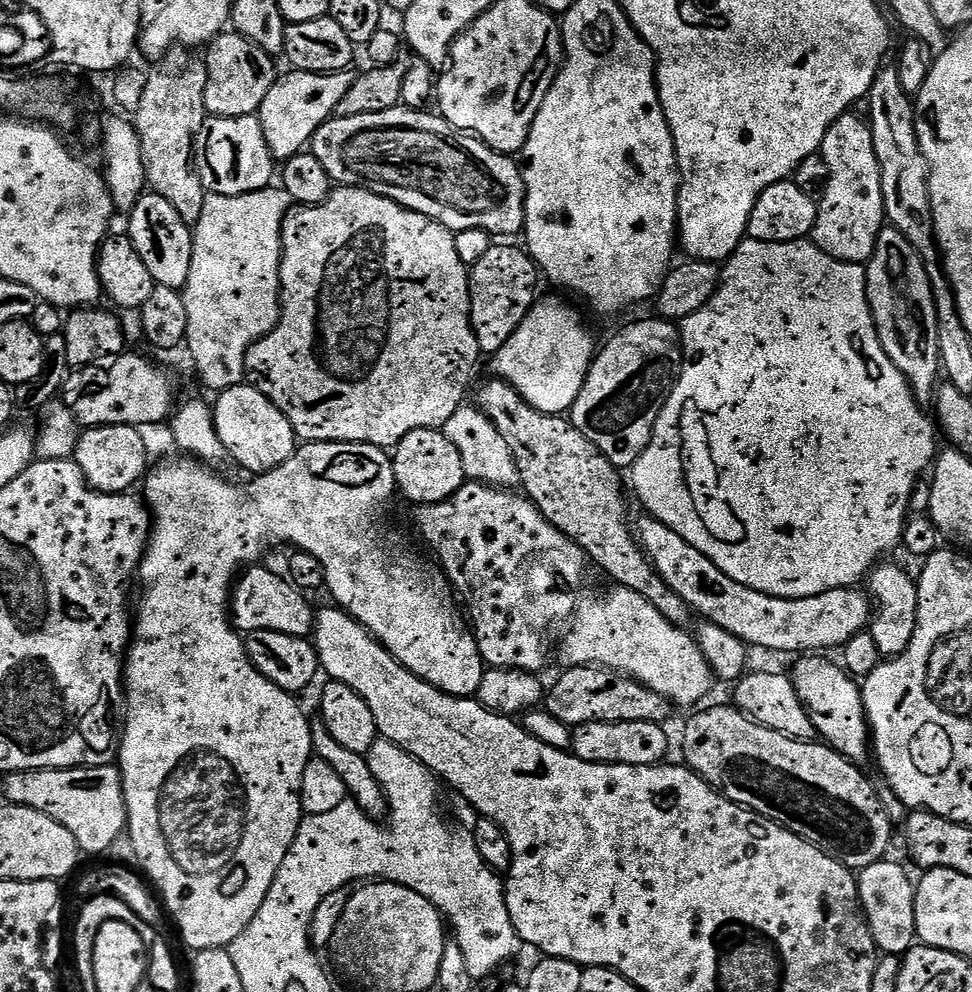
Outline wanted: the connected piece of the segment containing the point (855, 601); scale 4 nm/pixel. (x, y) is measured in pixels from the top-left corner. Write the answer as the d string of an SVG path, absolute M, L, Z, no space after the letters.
M647 519L641 522L640 532L638 528L640 547L644 549L656 572L666 582L666 586L670 586L670 590L674 590L674 594L678 594L678 598L682 598L697 617L704 616L700 618L734 634L743 640L745 645L752 647L753 644L754 647L765 648L768 652L796 652L795 654L812 654L817 650L824 650L820 648L840 650L846 642L850 642L850 638L854 638L854 634L869 627L874 615L874 604L869 593L859 592L859 587L835 588L806 598L778 598L765 592L750 590L748 584L734 582L734 578L718 570L718 566L714 566L714 562L706 558L706 554L702 554L699 548L687 544L682 534L678 534L660 520Z

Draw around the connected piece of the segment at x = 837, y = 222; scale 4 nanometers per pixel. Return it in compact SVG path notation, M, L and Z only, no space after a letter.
M849 110L838 117L830 130L826 130L826 138L820 147L819 155L824 157L826 166L830 166L830 178L818 200L816 225L810 240L834 258L864 264L874 254L878 234L886 226L886 217L872 126L863 115L855 116L854 113Z

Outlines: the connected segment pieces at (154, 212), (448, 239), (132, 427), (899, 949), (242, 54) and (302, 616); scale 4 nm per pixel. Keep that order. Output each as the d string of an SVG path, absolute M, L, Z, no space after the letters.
M155 194L141 195L129 216L132 217L128 220L126 235L134 250L138 250L142 262L146 262L146 270L150 270L159 287L183 290L190 278L190 264L194 254L193 229L166 198Z
M333 187L332 193L326 198L326 202L293 207L288 217L284 220L284 258L282 261L282 307L280 310L280 321L276 323L276 329L269 336L262 337L253 346L252 351L248 353L246 357L247 379L250 381L252 387L257 388L262 394L266 394L266 398L270 398L270 402L274 402L274 406L278 406L278 410L282 410L282 414L286 414L286 418L292 424L292 429L296 431L297 437L304 442L337 440L340 444L373 444L385 450L392 450L395 449L402 438L406 438L406 434L410 434L414 430L418 430L419 428L443 429L444 423L447 420L452 420L454 414L465 407L464 395L467 394L468 387L472 384L472 375L476 372L476 363L482 359L482 353L478 346L478 338L472 329L472 295L470 294L470 286L468 285L469 275L469 265L464 264L462 258L458 256L458 246L456 245L456 237L452 229L442 226L436 220L431 220L429 216L423 216L414 210L404 208L398 202L394 202L385 196L374 194L365 188Z
M100 424L79 433L74 459L90 487L99 492L127 493L145 479L150 468L148 444L140 432L143 431L135 424Z
M892 858L874 862L859 869L858 887L860 907L872 931L877 949L885 956L903 957L917 943L916 938L916 884L908 872Z
M225 30L207 45L206 63L208 65L208 85L204 101L208 116L255 116L260 111L266 94L276 84L278 71L277 61L262 46L250 42L235 30Z
M252 566L239 577L230 601L230 612L234 624L241 633L247 634L258 630L274 630L291 636L313 635L316 626L317 613L312 612L303 591L292 583L291 579L279 576L264 566Z

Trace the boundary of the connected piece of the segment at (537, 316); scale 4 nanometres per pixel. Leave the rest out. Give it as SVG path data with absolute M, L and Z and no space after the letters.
M556 296L550 297L549 300L540 298L526 314L518 330L510 334L510 342L506 342L506 346L502 346L502 350L498 350L491 357L491 375L506 381L507 384L513 384L530 407L551 416L564 416L571 413L597 351L598 343L596 344L595 338L592 337L583 314L574 305L567 304Z

